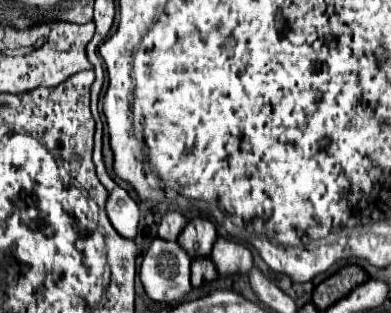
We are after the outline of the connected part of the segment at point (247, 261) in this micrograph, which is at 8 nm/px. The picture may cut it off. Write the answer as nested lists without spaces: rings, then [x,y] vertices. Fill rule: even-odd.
[[[224,237],[216,239],[210,257],[212,257],[212,261],[216,261],[216,269],[224,277],[232,275],[232,273],[248,273],[252,267],[250,249],[246,245],[234,243]]]

